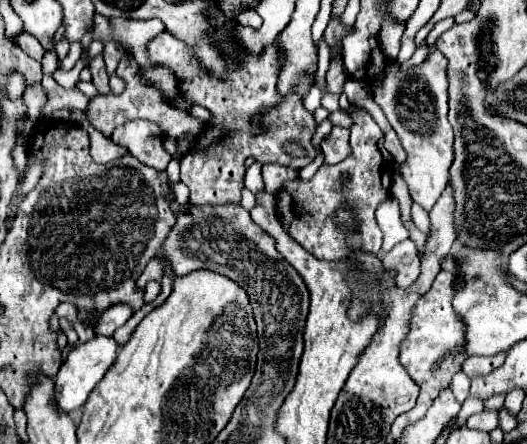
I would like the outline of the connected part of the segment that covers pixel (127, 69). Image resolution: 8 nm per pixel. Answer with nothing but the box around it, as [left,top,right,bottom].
[86,53,204,139]

